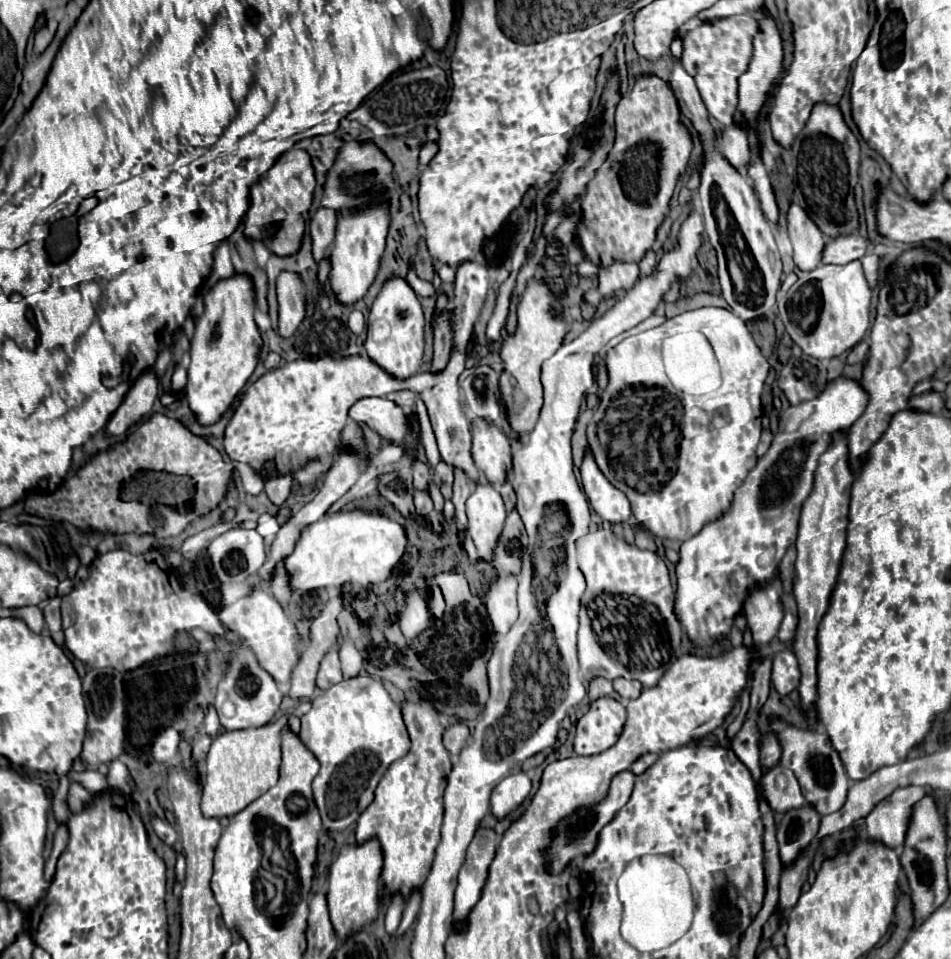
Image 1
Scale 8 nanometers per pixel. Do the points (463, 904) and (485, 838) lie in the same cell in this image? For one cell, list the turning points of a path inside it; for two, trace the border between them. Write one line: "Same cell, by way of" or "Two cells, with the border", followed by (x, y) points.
Same cell, by way of (473, 888)

